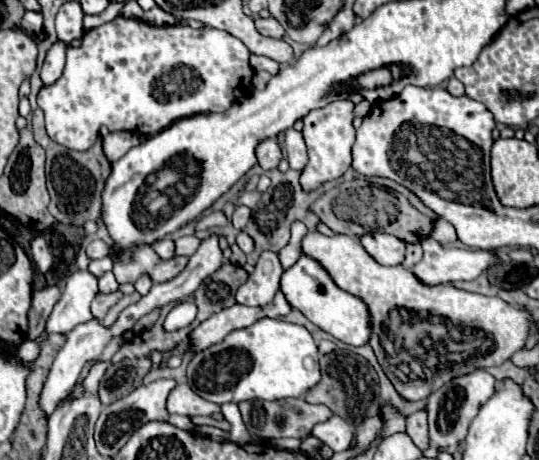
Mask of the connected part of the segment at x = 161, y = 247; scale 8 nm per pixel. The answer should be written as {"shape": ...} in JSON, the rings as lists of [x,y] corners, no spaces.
{"shape":[[[163,238],[163,240],[157,240],[155,244],[153,244],[153,250],[161,256],[161,258],[173,258],[173,250],[175,250],[175,244],[173,244],[173,240],[167,240],[167,238]]]}

